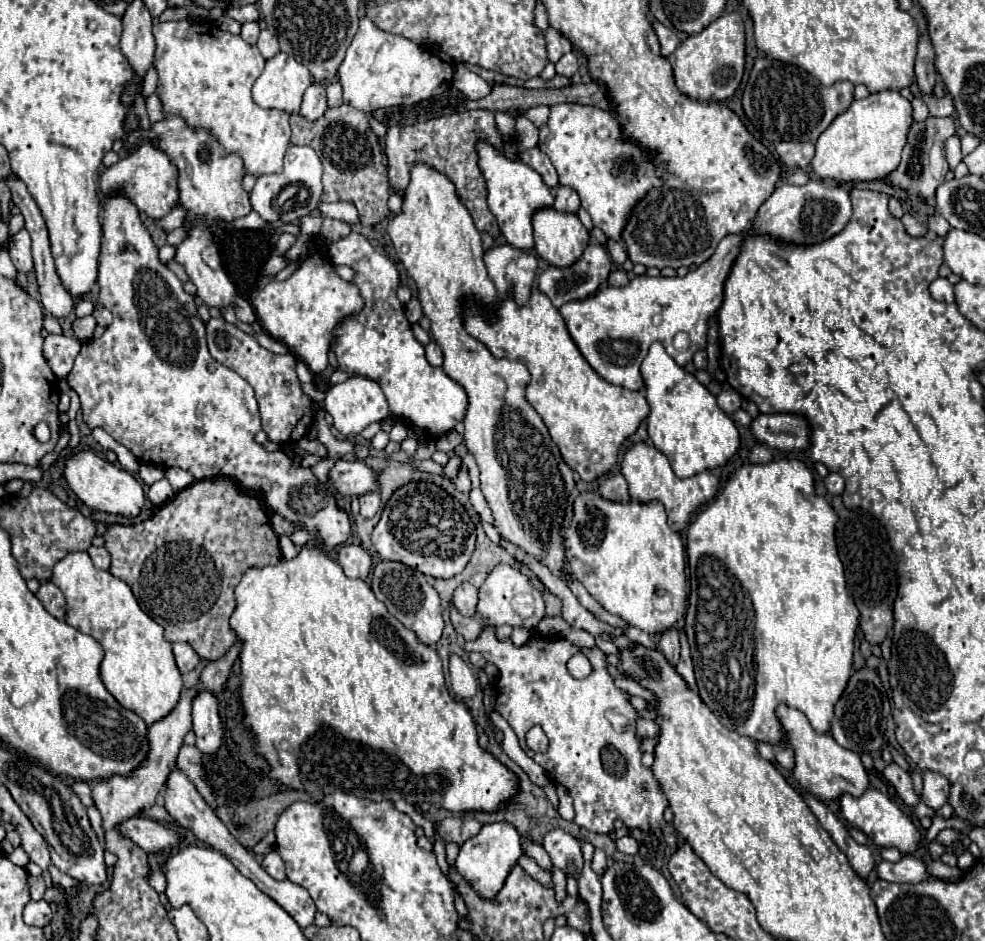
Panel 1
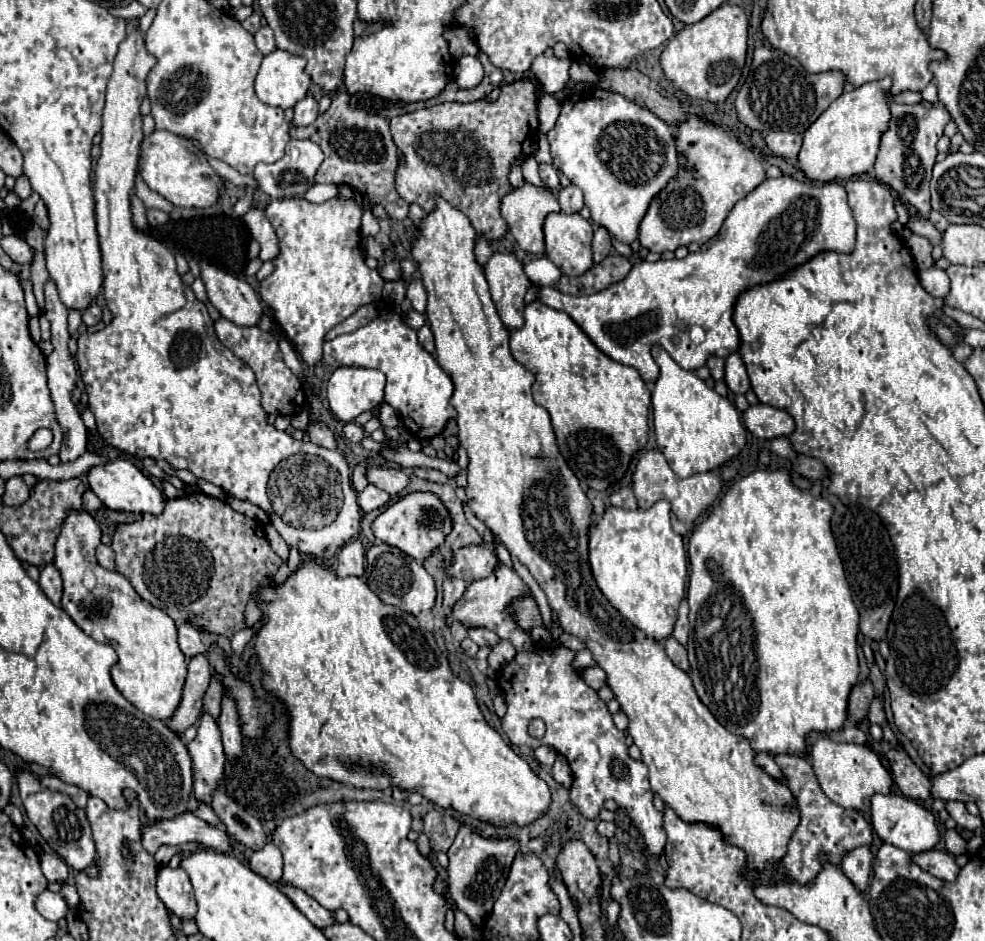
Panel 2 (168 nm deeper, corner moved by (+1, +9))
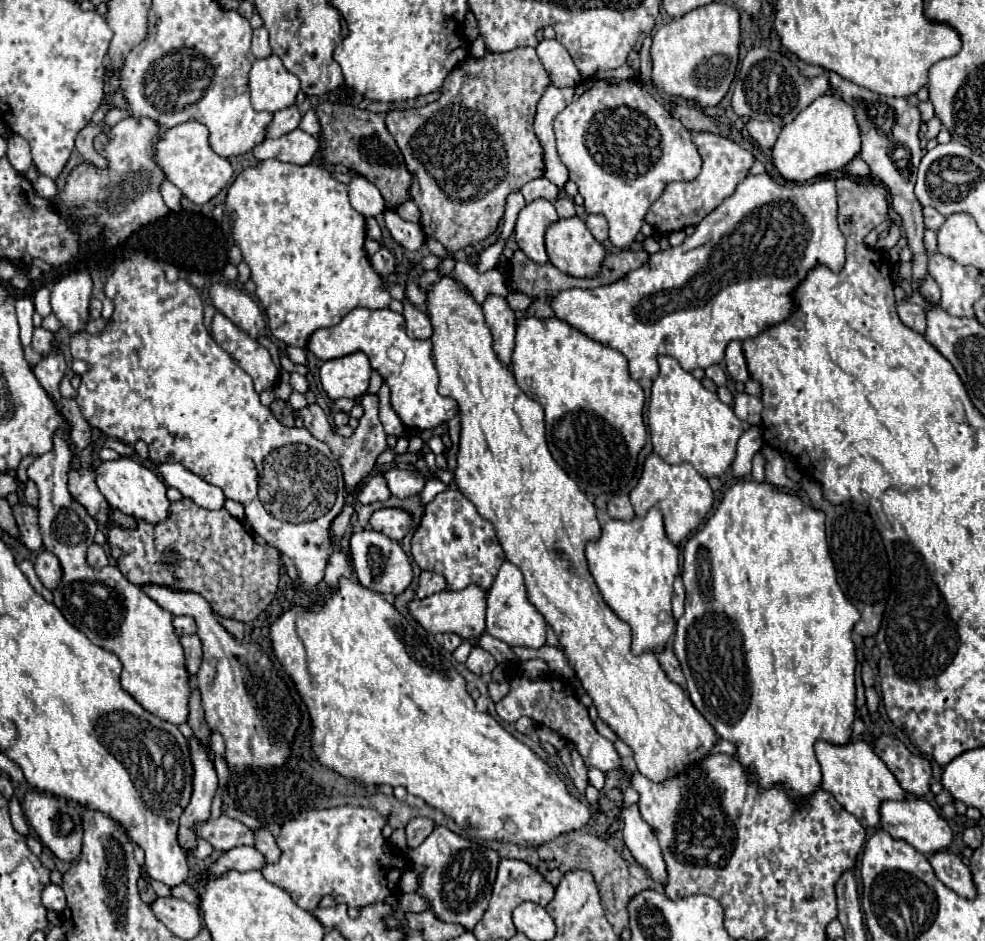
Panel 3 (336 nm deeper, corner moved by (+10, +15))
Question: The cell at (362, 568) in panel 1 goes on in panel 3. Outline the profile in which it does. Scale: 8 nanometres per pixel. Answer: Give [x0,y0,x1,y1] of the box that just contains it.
[324,551,354,589]

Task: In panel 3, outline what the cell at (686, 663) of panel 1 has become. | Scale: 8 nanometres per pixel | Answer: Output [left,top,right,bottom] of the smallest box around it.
[672,575,684,619]

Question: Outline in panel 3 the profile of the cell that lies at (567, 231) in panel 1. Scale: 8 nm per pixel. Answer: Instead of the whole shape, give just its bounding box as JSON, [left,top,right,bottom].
[546,217,606,277]

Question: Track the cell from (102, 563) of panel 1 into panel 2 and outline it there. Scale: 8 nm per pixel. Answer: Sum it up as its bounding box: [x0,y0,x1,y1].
[97,545,115,569]

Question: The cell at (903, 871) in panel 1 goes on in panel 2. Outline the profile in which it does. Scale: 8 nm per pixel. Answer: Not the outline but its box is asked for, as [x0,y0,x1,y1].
[911,849,959,881]

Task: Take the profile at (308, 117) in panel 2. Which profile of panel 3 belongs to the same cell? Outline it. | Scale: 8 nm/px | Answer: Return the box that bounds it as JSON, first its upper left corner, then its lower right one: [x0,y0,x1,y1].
[266,107,300,139]

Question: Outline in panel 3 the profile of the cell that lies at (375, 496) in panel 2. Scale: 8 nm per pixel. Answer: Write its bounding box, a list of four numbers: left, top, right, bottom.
[358,475,390,503]

